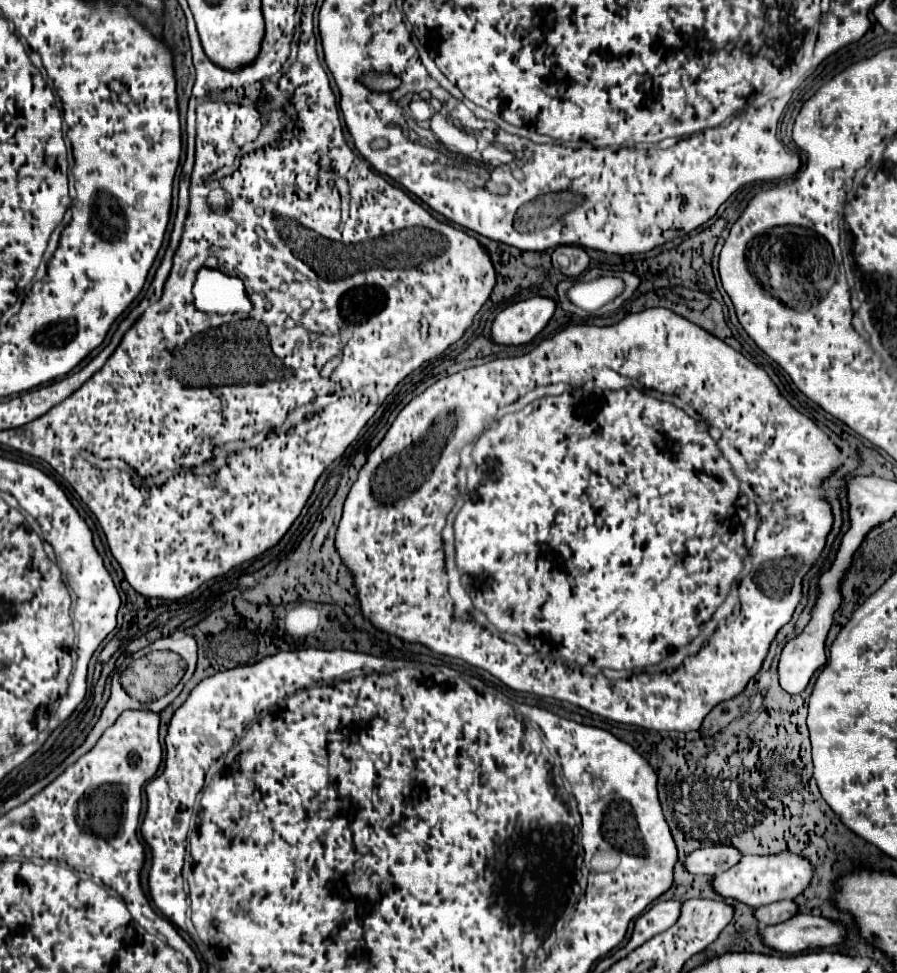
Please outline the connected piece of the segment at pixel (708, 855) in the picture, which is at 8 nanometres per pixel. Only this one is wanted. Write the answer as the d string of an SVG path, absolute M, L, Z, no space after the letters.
M705 847L687 855L685 871L693 875L719 875L741 859L735 847Z

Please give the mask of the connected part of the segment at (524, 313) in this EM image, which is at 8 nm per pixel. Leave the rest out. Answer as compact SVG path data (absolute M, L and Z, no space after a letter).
M529 297L503 309L491 325L491 341L497 345L529 343L555 313L555 301L547 297Z

